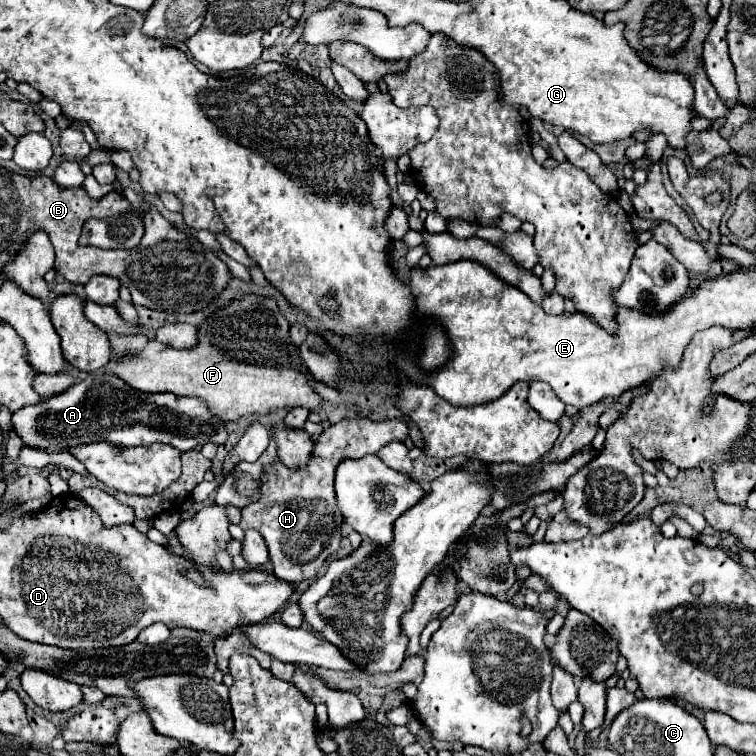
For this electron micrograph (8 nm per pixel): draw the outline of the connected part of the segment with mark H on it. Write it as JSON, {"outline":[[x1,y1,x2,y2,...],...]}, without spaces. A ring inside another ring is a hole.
{"outline":[[368,417,340,421,322,431,316,441,314,455,306,469,288,469,284,463,276,461,264,467,262,475,262,493,256,503,250,503,242,509,242,529,256,529,266,539,270,561,274,565,274,575,288,583,302,583,314,579,324,561,340,549,342,533,340,527,344,517,336,505,334,495,334,471,340,461,346,457,364,457,374,455,390,441,406,441,410,435,406,421,388,419,376,421],[310,557,312,571,310,571],[326,557,326,559,316,559]]}

